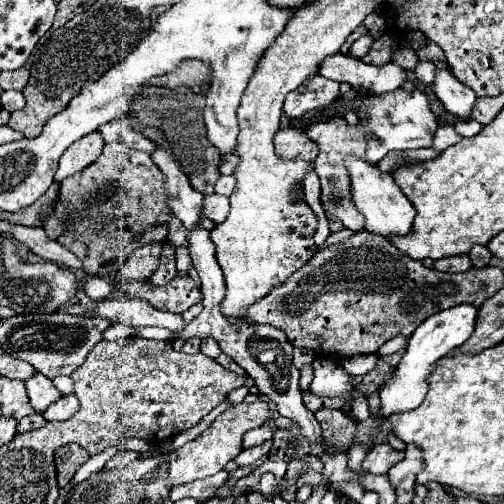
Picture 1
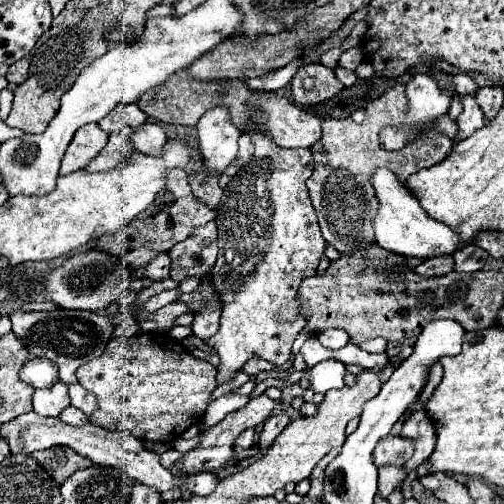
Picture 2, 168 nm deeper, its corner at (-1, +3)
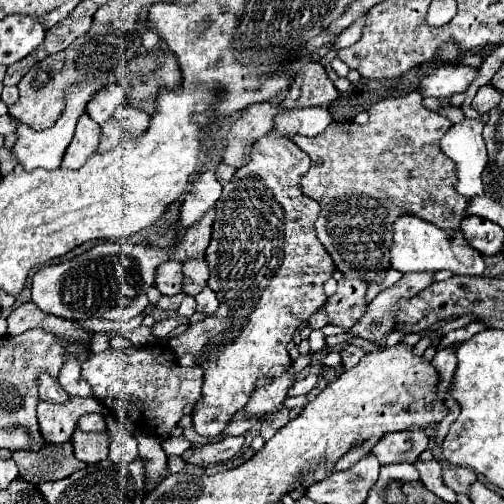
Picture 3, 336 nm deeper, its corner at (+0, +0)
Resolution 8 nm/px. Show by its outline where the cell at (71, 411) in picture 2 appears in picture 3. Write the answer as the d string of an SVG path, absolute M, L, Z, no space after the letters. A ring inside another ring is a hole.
M86 413L86 415L82 415L82 419L78 419L78 429L80 431L104 431L106 423L104 423L102 415Z

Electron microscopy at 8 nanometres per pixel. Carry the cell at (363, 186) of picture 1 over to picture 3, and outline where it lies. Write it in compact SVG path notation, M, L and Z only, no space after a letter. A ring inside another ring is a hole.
M400 215L394 225L394 241L390 245L390 265L402 273L412 271L440 271L450 269L454 275L482 275L484 259L482 255L466 243L462 231L440 229L434 223L428 223L416 215Z

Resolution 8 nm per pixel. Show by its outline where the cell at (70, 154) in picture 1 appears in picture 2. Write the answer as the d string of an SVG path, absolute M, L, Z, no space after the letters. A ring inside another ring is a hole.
M99 124L81 126L75 132L75 136L63 156L59 174L65 176L65 174L85 168L91 162L91 158L95 158L105 148L105 144L107 144L107 134L99 128Z

